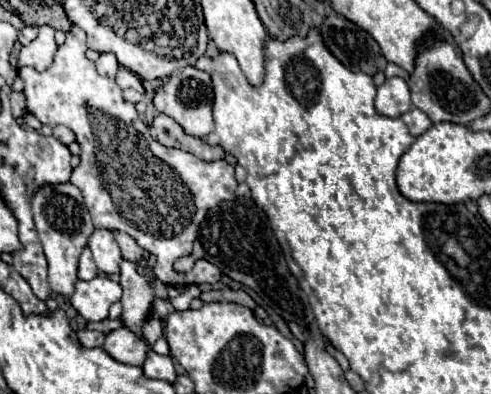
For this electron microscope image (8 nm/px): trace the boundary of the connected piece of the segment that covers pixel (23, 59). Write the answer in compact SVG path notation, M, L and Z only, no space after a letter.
M48 25L39 26L39 36L29 45L23 45L19 51L19 63L17 67L33 67L37 71L45 71L57 50L55 41L55 29Z

